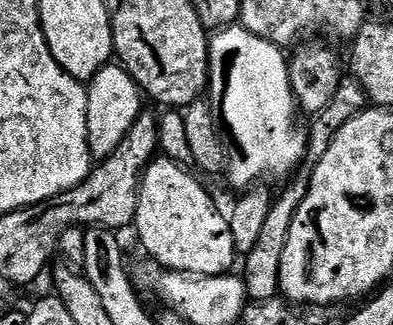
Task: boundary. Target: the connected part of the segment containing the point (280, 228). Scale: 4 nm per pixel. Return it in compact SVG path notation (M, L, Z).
M344 77L340 79L336 91L333 92L329 105L325 105L325 109L321 109L316 115L310 116L311 127L306 128L307 154L304 155L301 166L294 172L293 178L286 184L288 187L280 195L278 192L277 198L272 202L269 218L266 219L261 229L257 245L253 245L253 249L249 249L249 253L242 260L241 278L247 290L248 300L264 303L265 300L274 299L280 294L281 253L285 253L285 244L289 242L289 229L293 225L293 217L297 217L297 209L307 196L307 190L311 184L311 173L325 157L325 149L333 145L333 137L337 137L337 133L341 133L341 129L345 129L345 125L349 125L353 117L368 110L368 107L369 100L365 89L361 89L361 85L353 77Z

